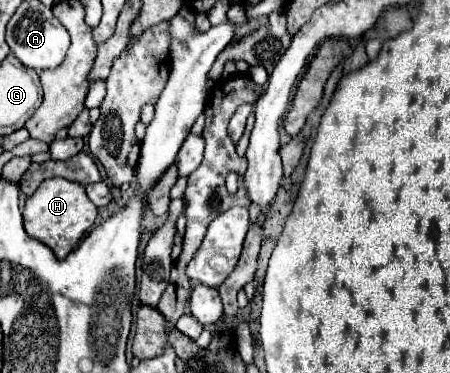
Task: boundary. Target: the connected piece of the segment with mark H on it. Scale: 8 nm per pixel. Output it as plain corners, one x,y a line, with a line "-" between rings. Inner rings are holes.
50,178
50,180
44,180
38,186
38,190
26,200
22,218
24,218
24,230
32,238
50,246
52,252
56,254
56,258
62,260
76,248
76,244
82,240
82,236
88,232
88,228
92,228
96,214
98,214
98,210
86,196
84,186
70,182
70,180

